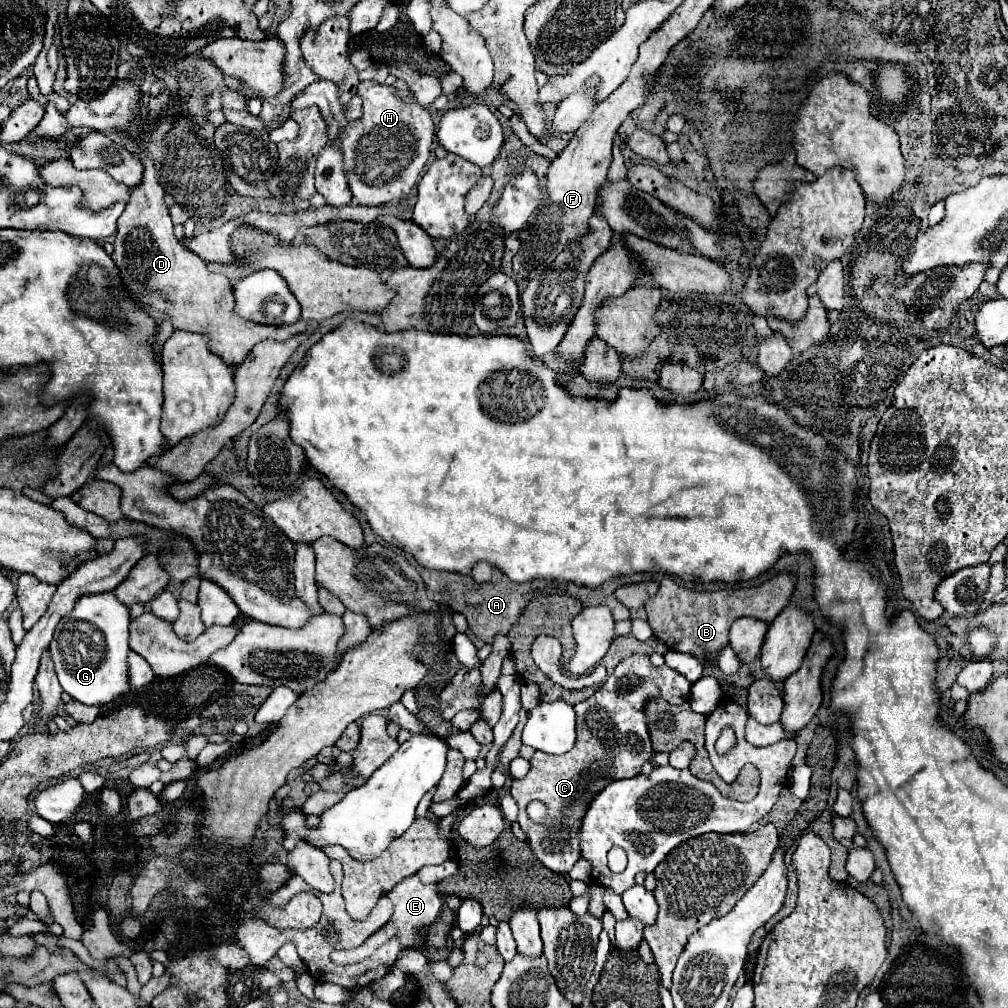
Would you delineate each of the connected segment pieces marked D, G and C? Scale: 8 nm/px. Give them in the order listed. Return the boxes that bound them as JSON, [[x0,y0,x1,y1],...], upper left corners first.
[[113,153,305,365],[51,593,131,705],[511,655,691,873]]

